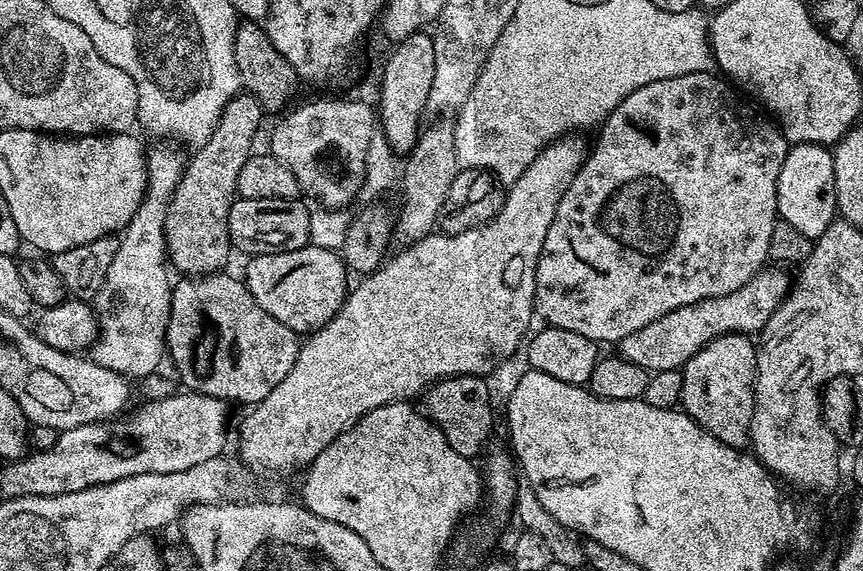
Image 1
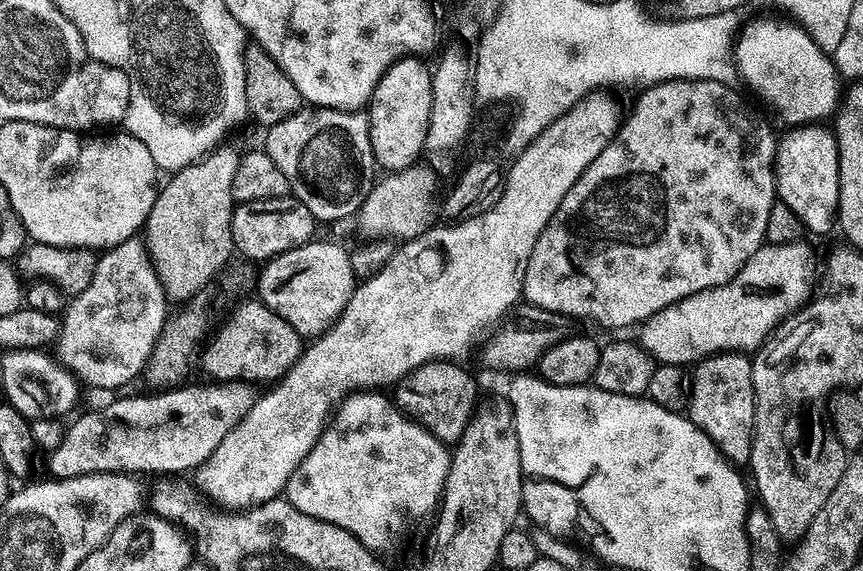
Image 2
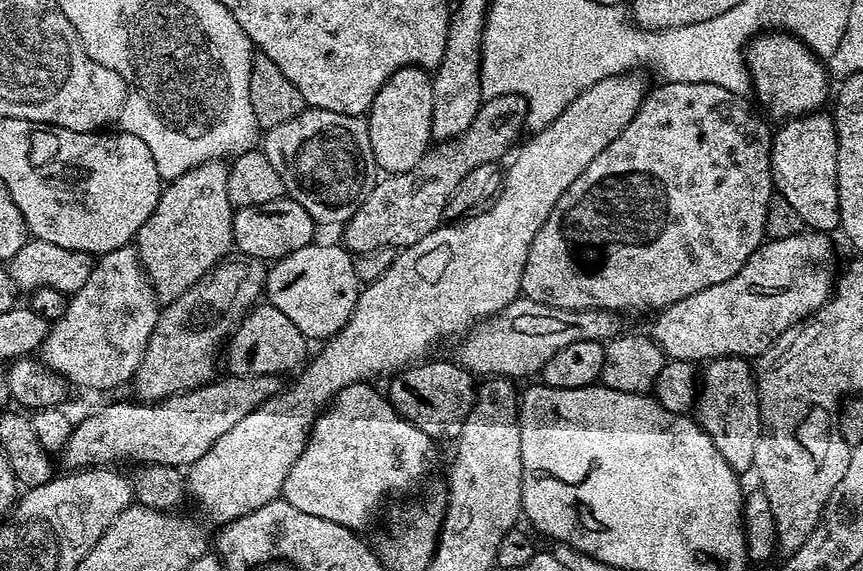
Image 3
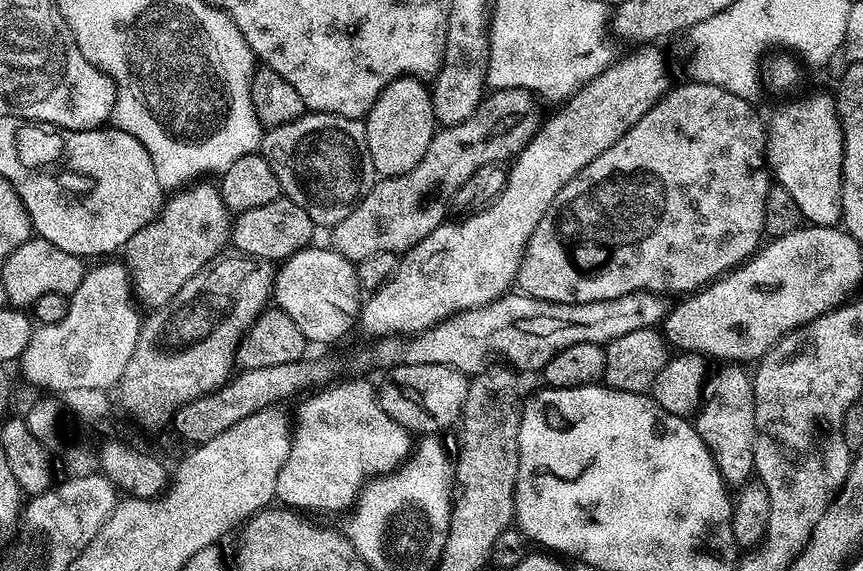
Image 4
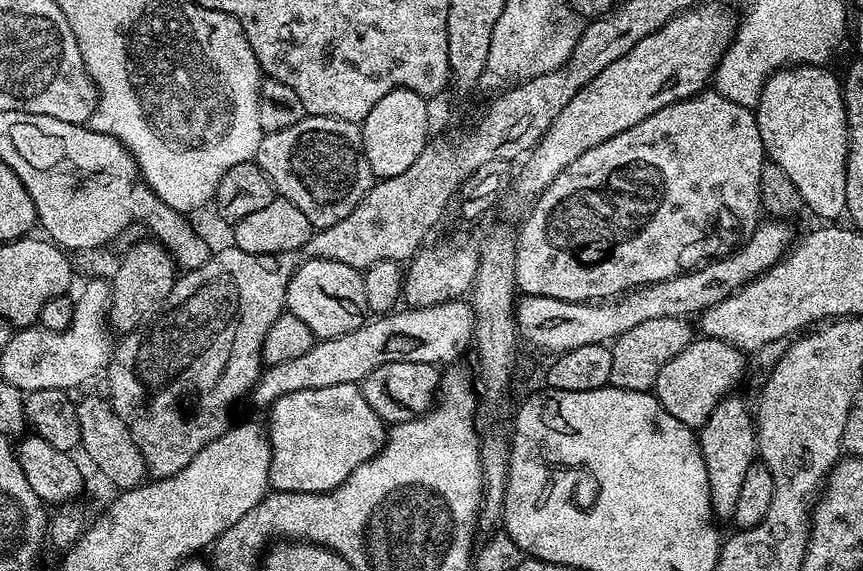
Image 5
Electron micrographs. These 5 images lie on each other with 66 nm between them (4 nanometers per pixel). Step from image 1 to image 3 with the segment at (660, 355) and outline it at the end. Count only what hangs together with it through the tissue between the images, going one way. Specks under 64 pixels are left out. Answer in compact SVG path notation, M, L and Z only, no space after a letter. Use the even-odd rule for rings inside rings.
M805 230L797 234L794 238L782 238L781 240L768 240L757 248L756 253L745 262L742 270L738 270L738 274L734 274L734 278L730 278L726 282L718 282L706 286L702 290L698 290L698 294L690 294L686 298L682 298L673 304L665 304L655 313L656 321L652 324L650 335L652 340L658 347L664 351L668 360L686 360L689 362L707 362L709 360L719 360L722 356L738 356L741 358L758 358L766 349L772 345L788 328L792 328L795 324L811 316L812 313L820 309L827 302L830 293L834 288L834 276L832 280L832 244L827 235L823 232L815 230Z

